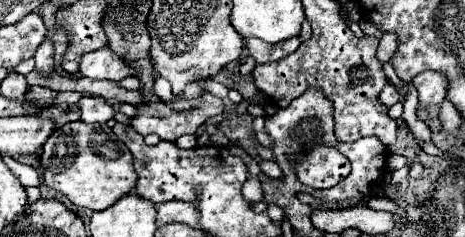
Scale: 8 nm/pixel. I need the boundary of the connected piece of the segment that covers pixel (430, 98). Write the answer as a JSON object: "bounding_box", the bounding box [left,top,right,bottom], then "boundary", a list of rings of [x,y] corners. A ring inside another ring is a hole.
{"bounding_box":[412,71,448,105],"boundary":[[[424,71],[420,75],[416,75],[412,79],[414,87],[418,89],[420,95],[420,105],[438,105],[446,99],[446,89],[448,89],[448,81],[446,77],[442,77],[436,71]]]}

